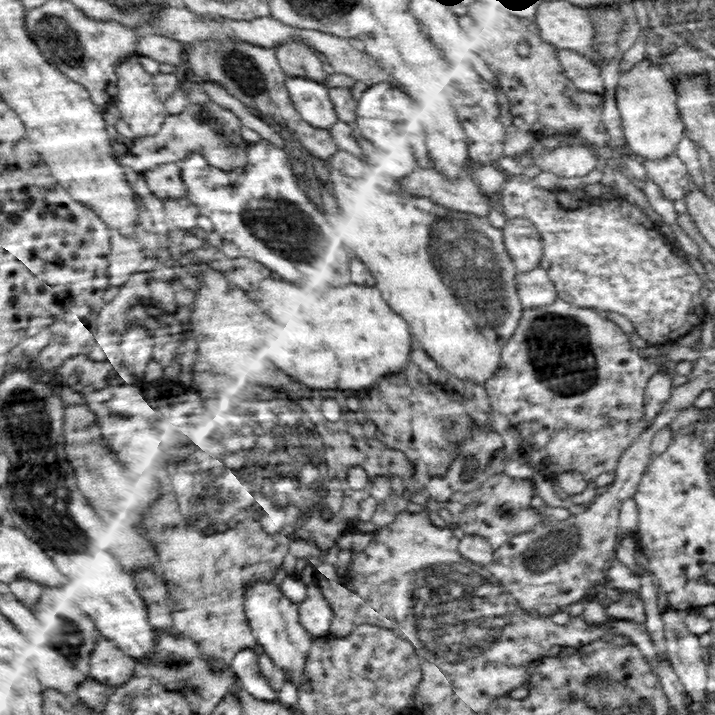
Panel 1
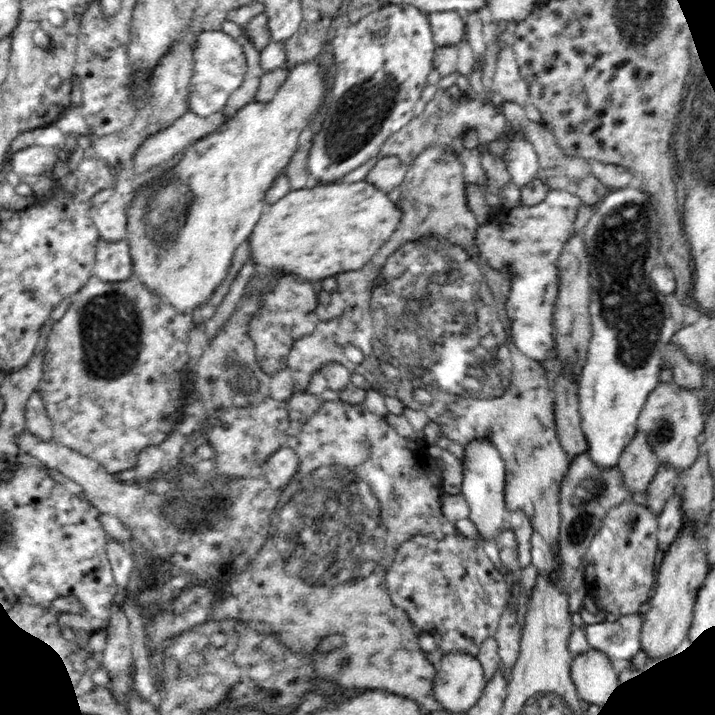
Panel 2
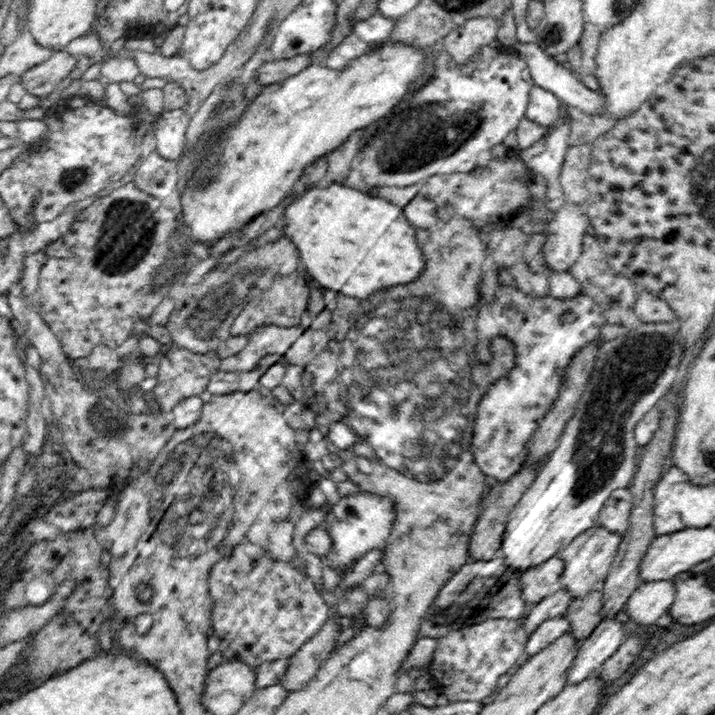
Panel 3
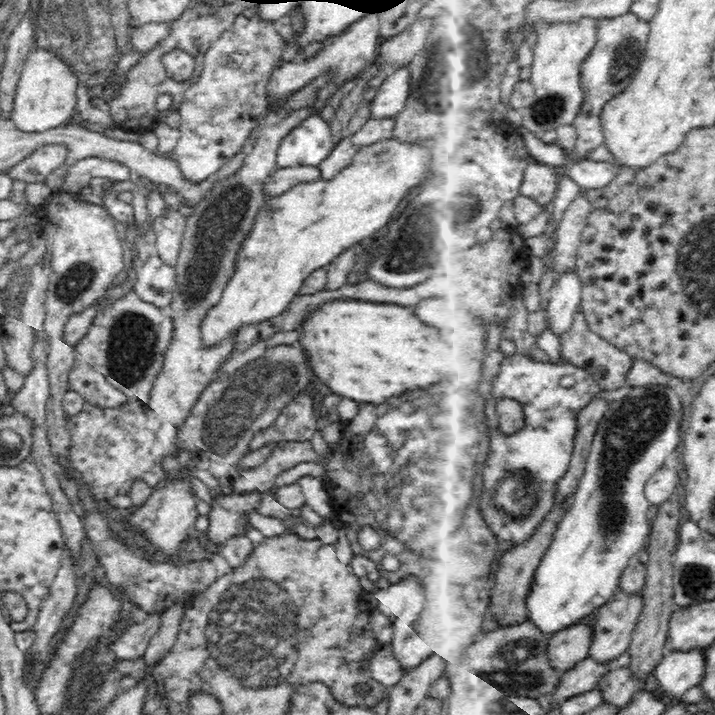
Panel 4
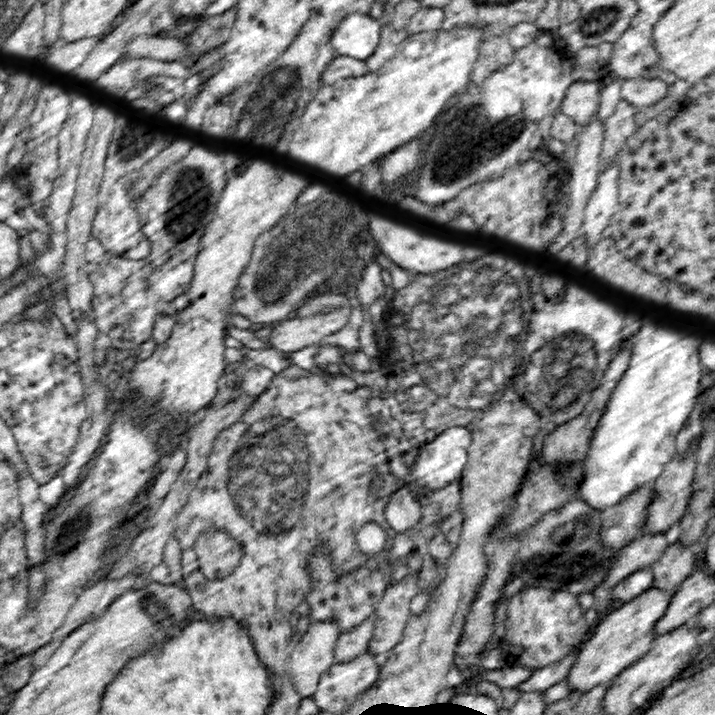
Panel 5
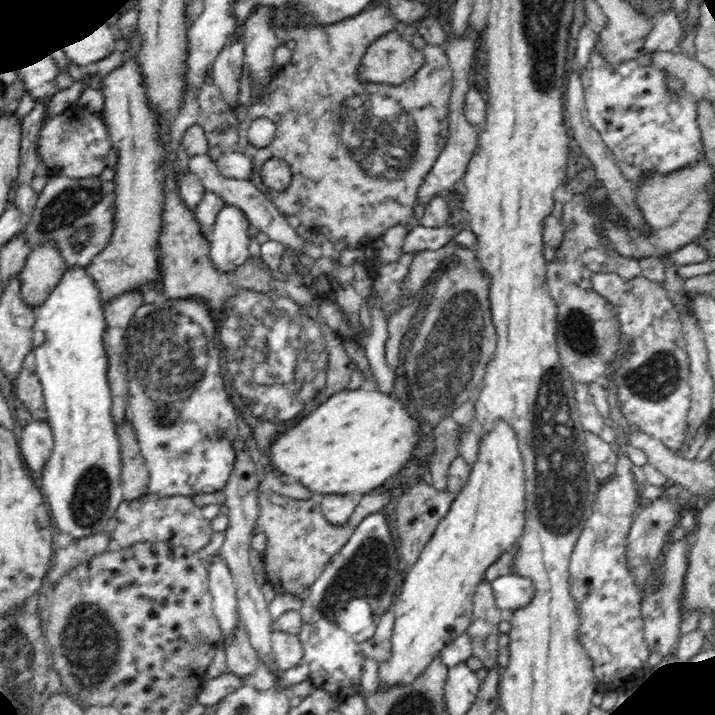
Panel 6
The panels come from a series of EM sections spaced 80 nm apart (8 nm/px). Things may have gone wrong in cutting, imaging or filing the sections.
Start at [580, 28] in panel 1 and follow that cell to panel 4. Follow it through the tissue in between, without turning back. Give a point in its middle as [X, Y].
[159, 2]

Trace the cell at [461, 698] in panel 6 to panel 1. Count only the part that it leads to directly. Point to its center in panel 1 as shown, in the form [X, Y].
[311, 101]

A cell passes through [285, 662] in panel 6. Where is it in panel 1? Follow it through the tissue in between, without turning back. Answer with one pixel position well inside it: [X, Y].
[166, 182]

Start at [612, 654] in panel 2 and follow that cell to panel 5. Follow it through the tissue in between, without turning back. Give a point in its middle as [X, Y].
[552, 675]

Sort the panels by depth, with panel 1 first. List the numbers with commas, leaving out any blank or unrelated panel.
1, 2, 3, 4, 5, 6

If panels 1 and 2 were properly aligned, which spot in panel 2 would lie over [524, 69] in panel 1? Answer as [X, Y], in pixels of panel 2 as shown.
[40, 54]

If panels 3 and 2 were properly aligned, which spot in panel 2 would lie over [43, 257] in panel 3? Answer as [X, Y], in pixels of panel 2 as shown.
[44, 389]

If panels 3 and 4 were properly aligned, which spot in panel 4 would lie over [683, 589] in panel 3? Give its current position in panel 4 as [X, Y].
[706, 669]

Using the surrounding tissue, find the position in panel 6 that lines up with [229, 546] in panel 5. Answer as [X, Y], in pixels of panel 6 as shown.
[385, 64]

